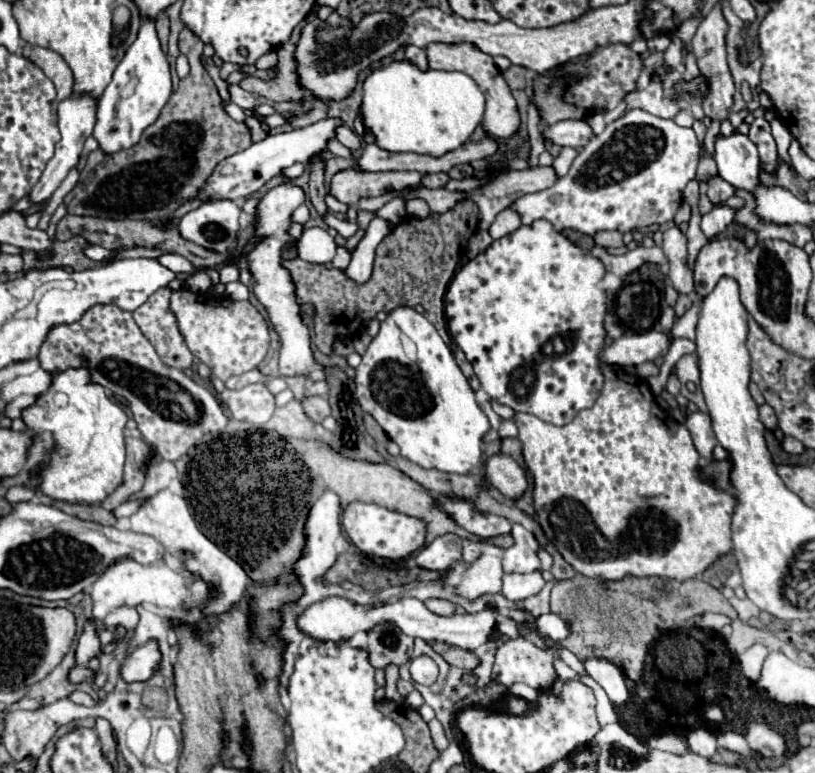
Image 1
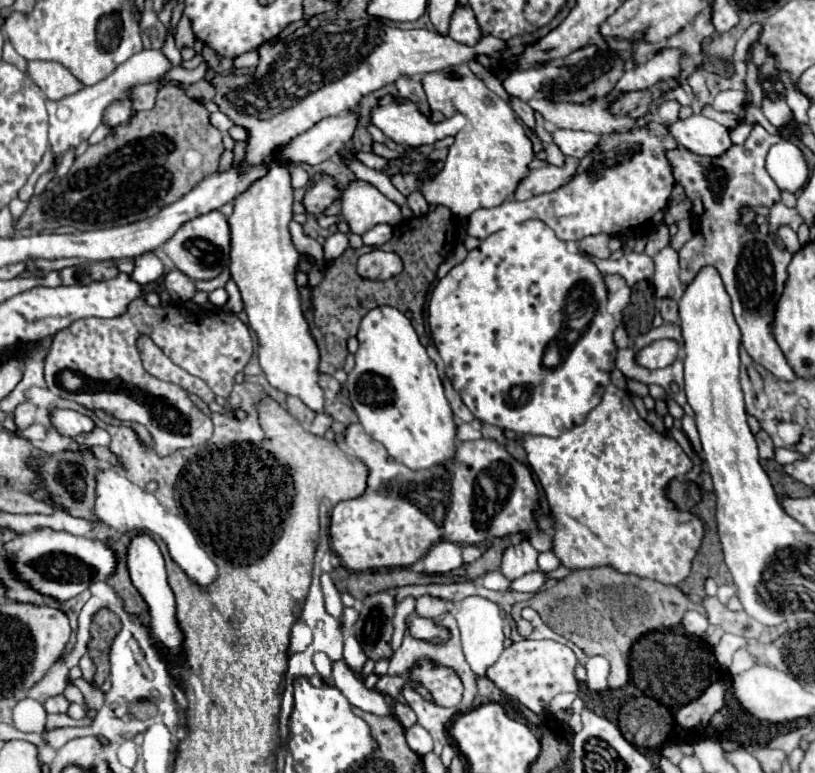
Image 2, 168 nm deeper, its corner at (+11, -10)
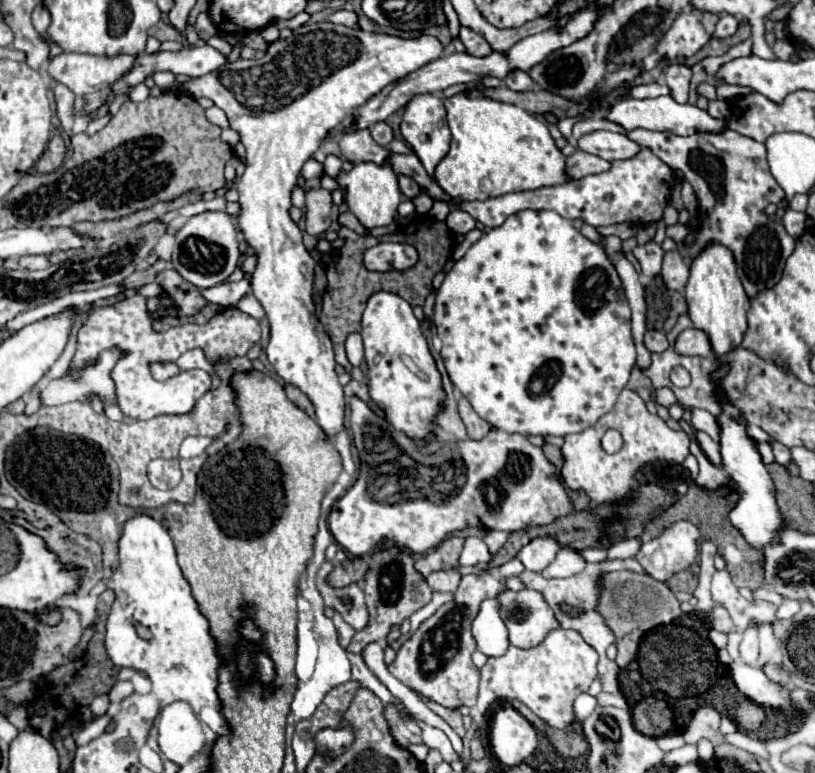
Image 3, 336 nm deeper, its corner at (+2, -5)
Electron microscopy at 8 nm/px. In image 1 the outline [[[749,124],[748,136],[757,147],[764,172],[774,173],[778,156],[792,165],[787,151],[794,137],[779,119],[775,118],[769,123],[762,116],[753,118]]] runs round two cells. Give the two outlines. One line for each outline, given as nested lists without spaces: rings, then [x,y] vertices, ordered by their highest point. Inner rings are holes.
[[[757,117],[749,121],[751,141],[757,147],[759,157],[762,163],[762,170],[764,172],[774,173],[776,170],[776,161],[778,159],[778,151],[775,140],[771,133],[771,126],[764,117]]]
[[[777,118],[770,121],[770,126],[773,140],[775,140],[778,151],[778,156],[780,156],[783,161],[787,162],[787,164],[792,165],[787,151],[792,139],[794,138],[793,135],[791,135],[789,129],[787,129],[787,127],[785,127],[785,125],[783,125],[783,123],[781,123]]]

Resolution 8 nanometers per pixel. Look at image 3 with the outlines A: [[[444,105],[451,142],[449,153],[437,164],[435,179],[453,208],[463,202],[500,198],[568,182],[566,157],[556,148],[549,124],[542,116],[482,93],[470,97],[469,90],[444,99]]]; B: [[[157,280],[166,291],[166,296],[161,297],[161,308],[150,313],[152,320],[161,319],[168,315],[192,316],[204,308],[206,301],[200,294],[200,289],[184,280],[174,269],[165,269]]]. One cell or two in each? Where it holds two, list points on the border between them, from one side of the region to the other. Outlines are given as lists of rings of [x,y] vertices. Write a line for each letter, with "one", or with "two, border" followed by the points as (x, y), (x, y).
A: one
B: one

